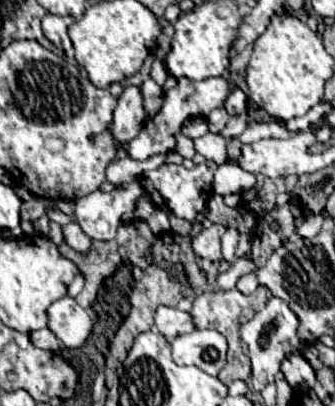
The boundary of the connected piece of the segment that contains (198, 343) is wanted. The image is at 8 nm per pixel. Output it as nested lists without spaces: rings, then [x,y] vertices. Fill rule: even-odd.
[[[195,329],[189,335],[179,335],[171,343],[171,351],[177,365],[195,365],[209,375],[217,375],[225,365],[227,341],[215,329]]]

